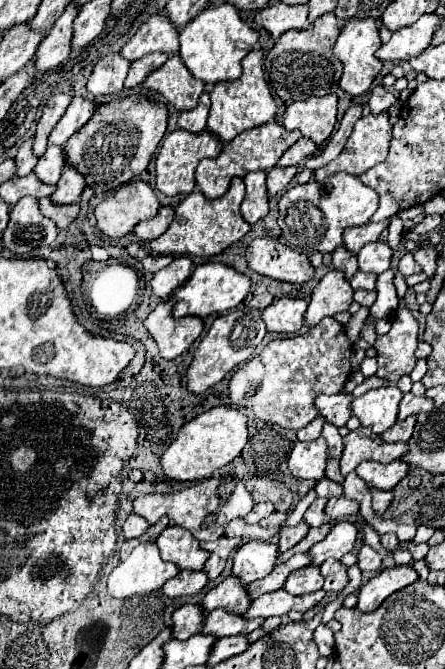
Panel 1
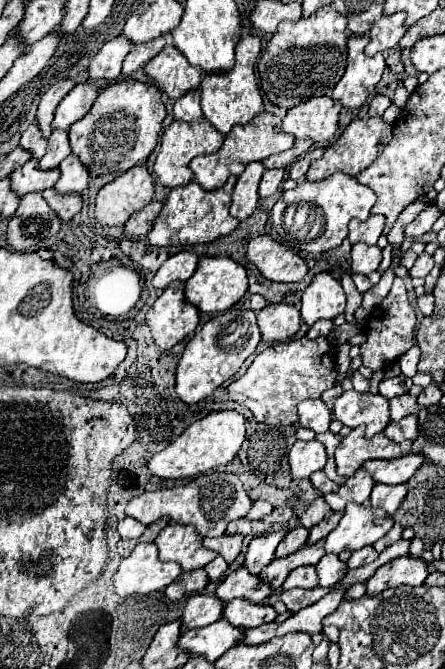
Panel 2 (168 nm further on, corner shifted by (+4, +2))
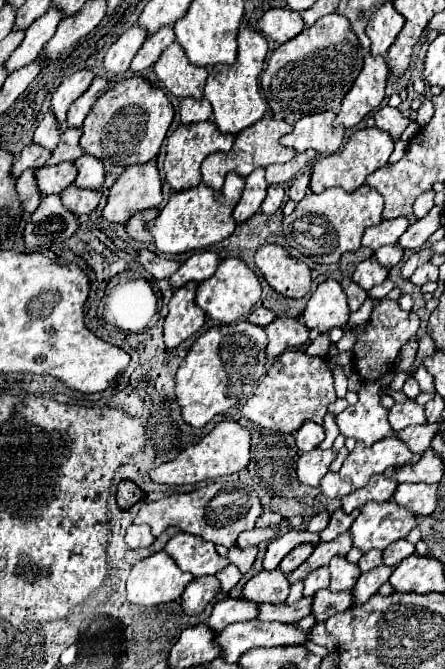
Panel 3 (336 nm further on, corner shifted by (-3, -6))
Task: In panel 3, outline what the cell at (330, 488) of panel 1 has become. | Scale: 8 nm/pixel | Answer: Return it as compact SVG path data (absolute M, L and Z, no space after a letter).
M328 472L322 482L320 482L320 490L328 496L328 498L342 498L346 494L352 492L352 486L350 482L344 482L340 480L340 476L336 472Z

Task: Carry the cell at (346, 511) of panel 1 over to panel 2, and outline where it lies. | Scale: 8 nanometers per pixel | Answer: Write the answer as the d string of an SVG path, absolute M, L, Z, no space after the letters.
M363 468L355 472L355 476L351 476L337 492L325 494L327 504L331 506L331 510L345 510L345 506L349 502L357 502L357 504L365 504L369 500L371 488L373 488L373 478L369 472L365 472Z

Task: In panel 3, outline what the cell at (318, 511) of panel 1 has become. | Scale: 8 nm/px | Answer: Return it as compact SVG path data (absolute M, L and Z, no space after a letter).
M320 512L320 514L316 514L310 522L308 522L308 530L310 532L322 532L326 526L328 526L328 522L330 522L330 512Z

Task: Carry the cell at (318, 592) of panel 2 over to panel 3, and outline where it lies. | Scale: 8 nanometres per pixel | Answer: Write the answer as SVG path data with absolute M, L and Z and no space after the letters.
M320 590L312 598L312 616L316 622L326 622L330 616L344 612L352 604L352 592Z

